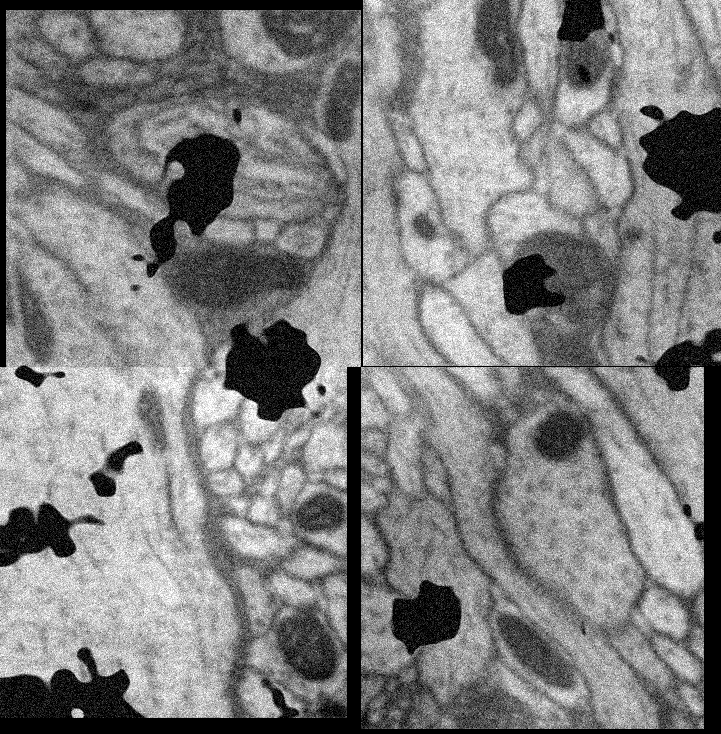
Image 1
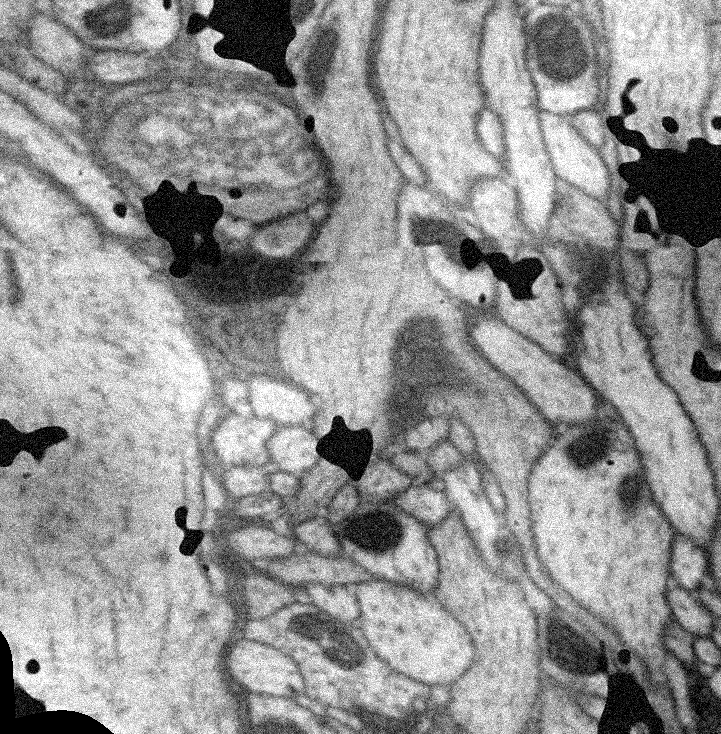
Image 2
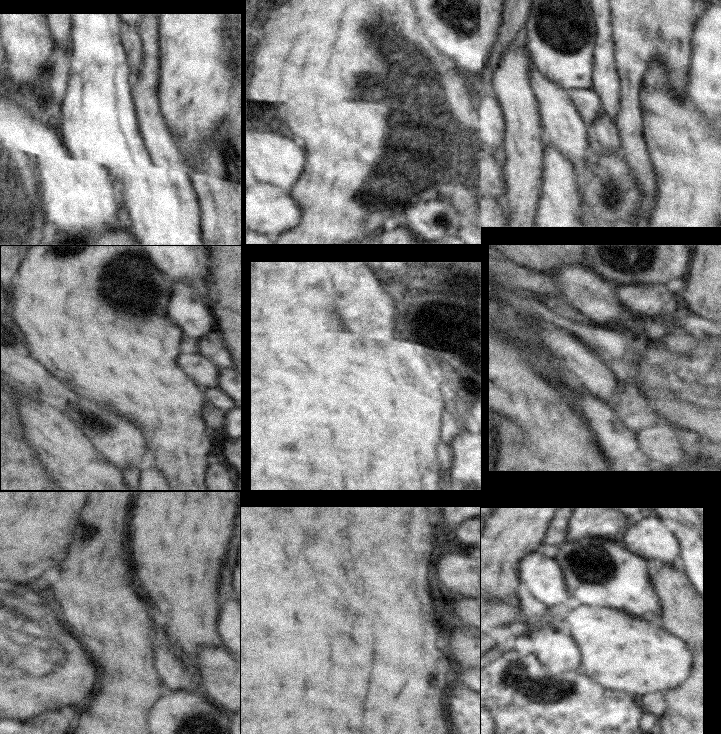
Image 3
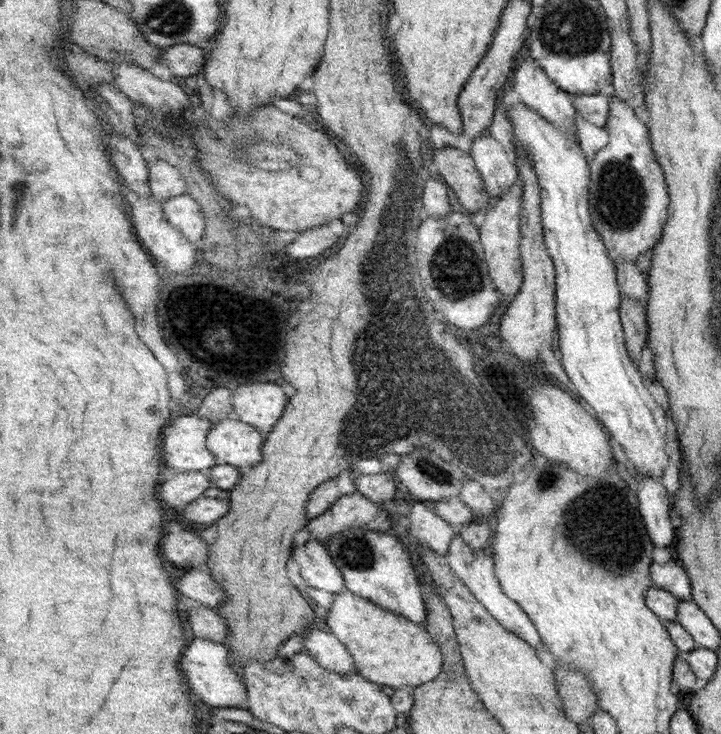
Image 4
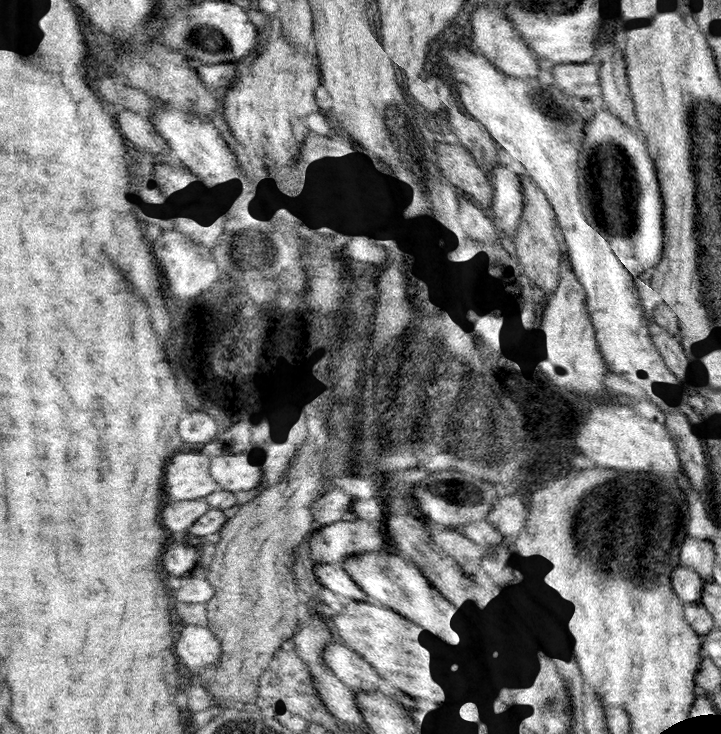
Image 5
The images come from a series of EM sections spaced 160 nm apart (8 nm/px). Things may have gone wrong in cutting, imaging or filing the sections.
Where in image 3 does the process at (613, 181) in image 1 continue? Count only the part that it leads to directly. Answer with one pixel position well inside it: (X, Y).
(563, 123)

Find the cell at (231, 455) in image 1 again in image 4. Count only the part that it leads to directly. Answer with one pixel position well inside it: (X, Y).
(186, 487)

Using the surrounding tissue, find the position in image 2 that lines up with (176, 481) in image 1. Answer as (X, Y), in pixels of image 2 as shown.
(209, 495)

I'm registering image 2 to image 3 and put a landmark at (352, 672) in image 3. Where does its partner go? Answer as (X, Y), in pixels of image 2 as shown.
(102, 641)

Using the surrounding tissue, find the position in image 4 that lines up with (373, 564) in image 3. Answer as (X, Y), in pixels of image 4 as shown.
(118, 545)

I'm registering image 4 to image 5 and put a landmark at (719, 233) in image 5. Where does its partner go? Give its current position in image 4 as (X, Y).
(720, 238)

